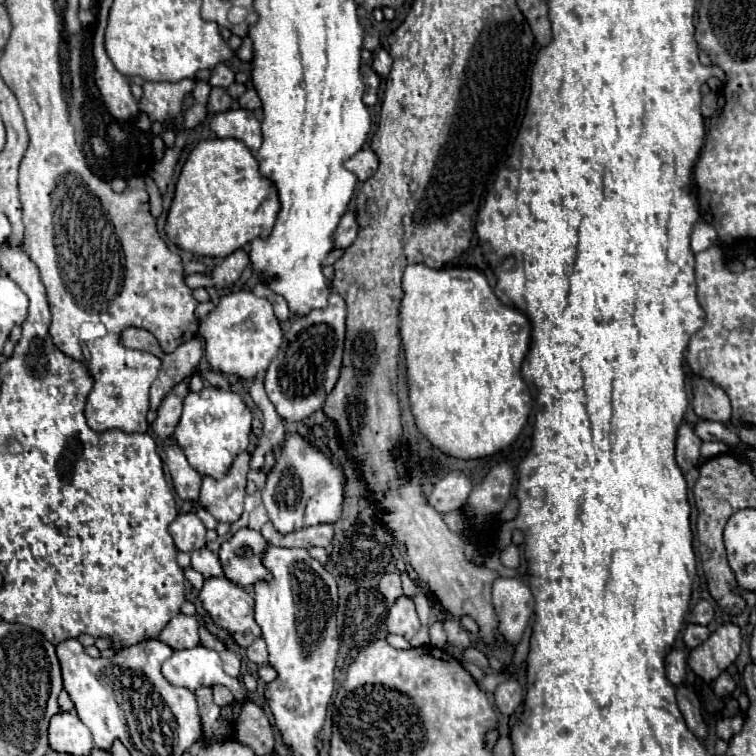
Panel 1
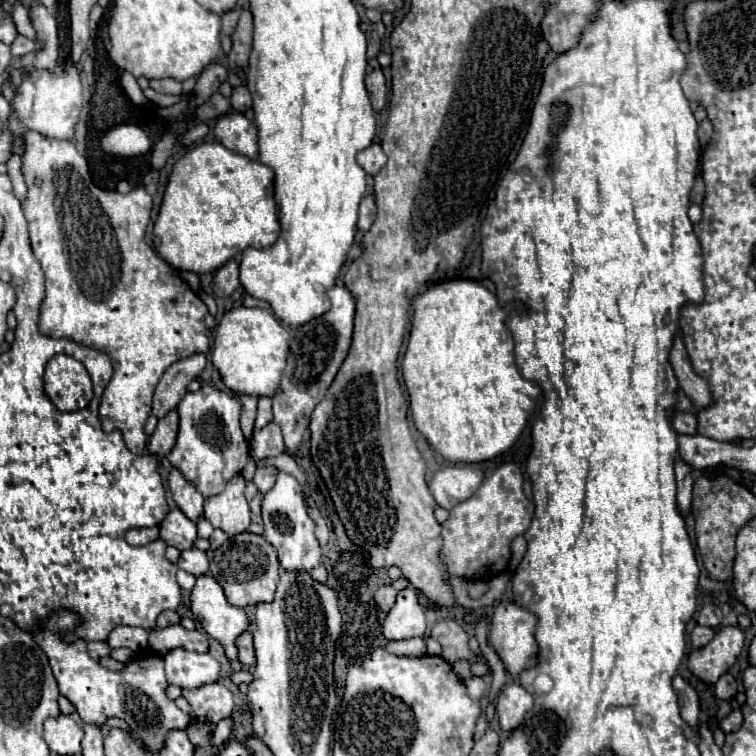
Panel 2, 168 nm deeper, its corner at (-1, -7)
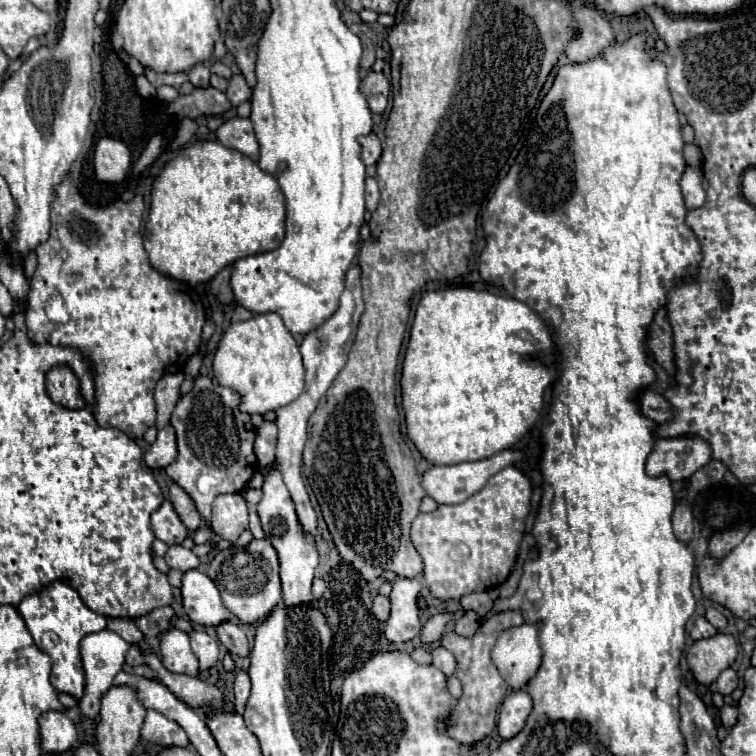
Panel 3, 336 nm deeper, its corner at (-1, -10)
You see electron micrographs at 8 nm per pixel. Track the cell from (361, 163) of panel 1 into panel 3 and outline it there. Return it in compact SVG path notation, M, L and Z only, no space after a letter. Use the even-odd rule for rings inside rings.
M370 132L370 134L366 134L366 136L360 136L358 142L360 142L360 146L362 146L362 162L364 162L366 166L376 164L376 160L378 160L380 154L382 154L382 146L380 146L378 136L376 136L374 132Z

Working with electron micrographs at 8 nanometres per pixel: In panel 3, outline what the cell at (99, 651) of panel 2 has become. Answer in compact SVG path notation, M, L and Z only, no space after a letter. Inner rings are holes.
M100 630L100 632L94 632L94 634L88 634L82 638L80 642L80 656L82 656L82 668L84 668L84 678L86 678L86 684L84 684L84 696L80 698L80 710L84 714L82 722L84 722L84 728L94 734L94 716L100 712L100 696L104 694L104 688L110 688L112 682L114 682L114 676L122 670L122 664L124 664L124 656L128 652L130 644L126 640L122 640L116 632L112 630Z

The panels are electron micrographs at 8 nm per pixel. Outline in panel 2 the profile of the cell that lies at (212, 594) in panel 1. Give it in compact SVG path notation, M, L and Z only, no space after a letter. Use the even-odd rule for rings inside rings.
M202 575L202 577L196 579L196 585L194 585L194 589L192 589L192 597L190 597L190 599L192 599L190 609L192 609L194 617L200 621L200 625L204 627L204 631L206 631L210 637L214 637L216 641L220 641L220 645L222 645L224 651L226 651L226 657L228 657L230 661L234 661L234 659L238 657L236 639L238 639L244 631L248 631L250 625L252 625L250 619L248 619L248 615L246 615L246 609L230 605L228 599L226 599L226 595L224 595L224 589L222 589L222 587L218 585L218 581L216 581L214 577L210 577L210 575Z

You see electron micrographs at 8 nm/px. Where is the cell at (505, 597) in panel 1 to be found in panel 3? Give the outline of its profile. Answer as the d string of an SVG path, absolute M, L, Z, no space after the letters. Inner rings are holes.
M522 624L504 630L492 650L492 662L512 690L526 688L542 662L536 628Z

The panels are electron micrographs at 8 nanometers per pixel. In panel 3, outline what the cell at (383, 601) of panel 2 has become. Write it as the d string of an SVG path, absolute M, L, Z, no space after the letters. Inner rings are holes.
M376 596L374 598L374 606L372 606L372 614L380 622L386 622L388 620L388 614L390 614L390 600L386 596Z

